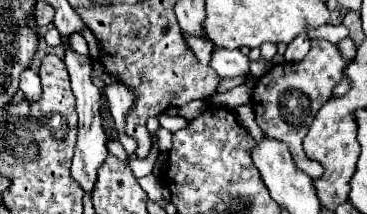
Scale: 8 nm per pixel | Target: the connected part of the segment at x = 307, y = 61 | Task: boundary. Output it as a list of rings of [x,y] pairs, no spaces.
[[[313,40],[309,54],[301,62],[283,62],[275,64],[269,72],[265,72],[251,96],[251,106],[255,110],[255,120],[265,136],[271,136],[275,140],[283,140],[293,154],[295,164],[309,174],[311,178],[317,178],[323,174],[321,164],[309,160],[303,152],[303,136],[307,134],[317,110],[331,98],[333,86],[343,78],[343,70],[347,66],[347,60],[341,56],[339,48],[327,40]]]

